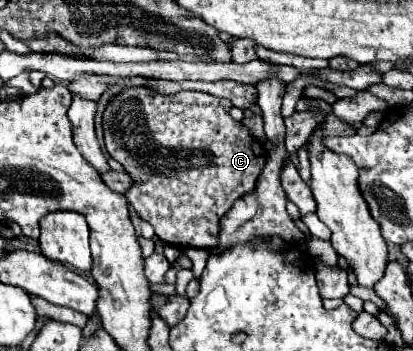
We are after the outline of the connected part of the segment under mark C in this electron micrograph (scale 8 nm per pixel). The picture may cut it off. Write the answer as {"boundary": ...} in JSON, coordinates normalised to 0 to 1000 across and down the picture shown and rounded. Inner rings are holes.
{"boundary":[[[334,245],[276,274],[252,319],[257,427],[320,507],[320,541],[300,558],[334,615],[368,638],[378,672],[402,695],[431,707],[518,707],[528,695],[533,621],[576,564],[615,547],[620,536],[620,513],[644,467],[644,427],[586,348],[557,330],[557,308],[557,285],[489,262],[387,274],[349,245]]]}

